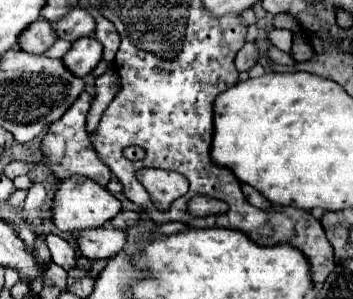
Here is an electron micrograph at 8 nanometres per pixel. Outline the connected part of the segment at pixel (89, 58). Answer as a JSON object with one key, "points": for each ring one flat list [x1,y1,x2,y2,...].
{"points":[[84,37,72,43,72,49,62,57,64,67,76,77,88,75,102,59,102,45,94,37]]}

